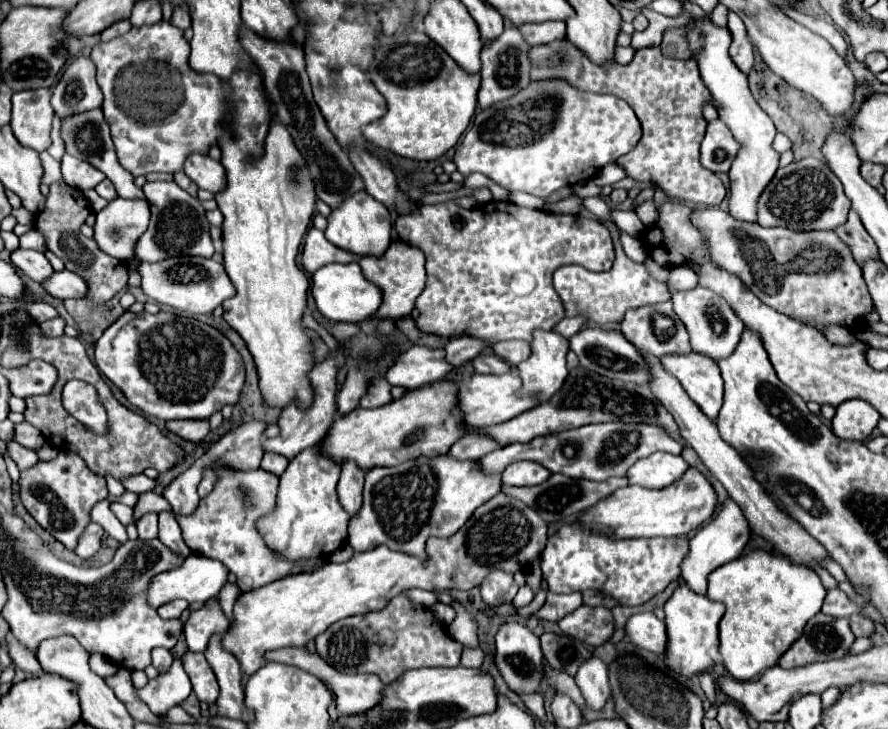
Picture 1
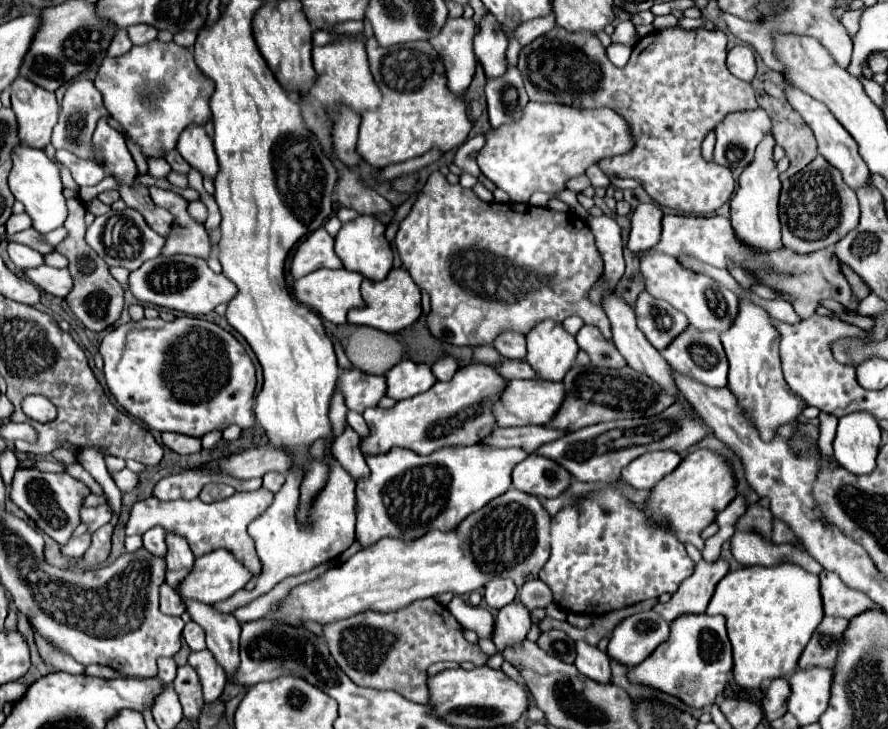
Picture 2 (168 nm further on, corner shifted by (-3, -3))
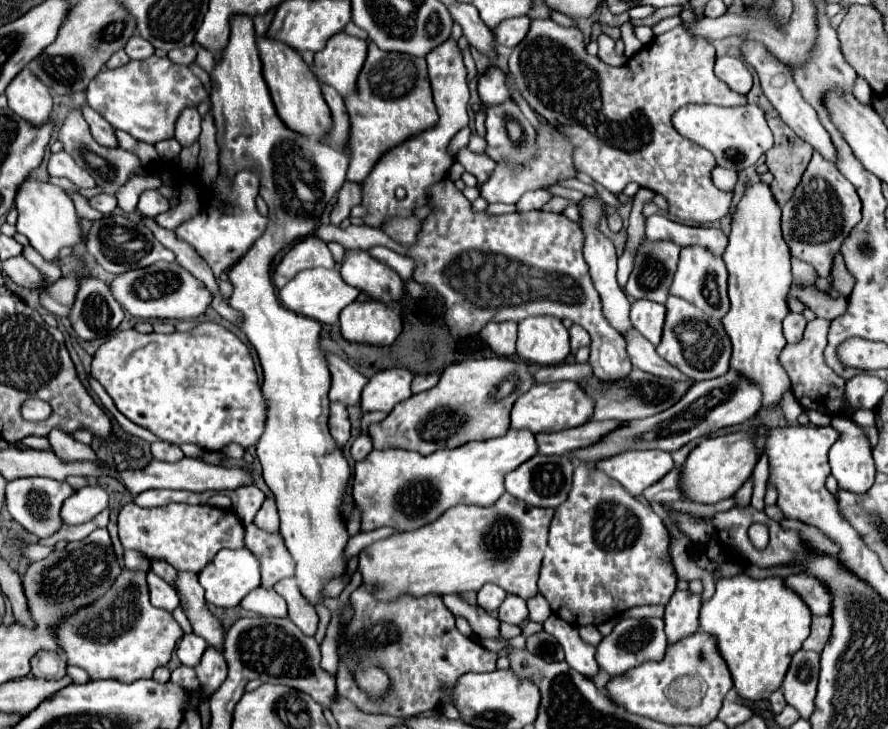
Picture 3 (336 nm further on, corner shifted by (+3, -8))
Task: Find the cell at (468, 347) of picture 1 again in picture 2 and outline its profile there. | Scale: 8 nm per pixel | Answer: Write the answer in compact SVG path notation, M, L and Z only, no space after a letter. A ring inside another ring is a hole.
M443 356L439 358L433 366L431 366L433 374L437 376L437 380L449 380L457 370L459 370L459 364L457 364L457 358L453 356Z

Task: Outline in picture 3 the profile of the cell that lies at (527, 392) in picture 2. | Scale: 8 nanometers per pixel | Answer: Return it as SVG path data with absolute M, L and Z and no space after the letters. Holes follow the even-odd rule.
M557 381L557 383L535 383L525 395L517 399L511 411L513 429L529 429L537 433L551 433L561 429L571 429L587 423L595 409L595 401L583 393L579 383L575 381Z

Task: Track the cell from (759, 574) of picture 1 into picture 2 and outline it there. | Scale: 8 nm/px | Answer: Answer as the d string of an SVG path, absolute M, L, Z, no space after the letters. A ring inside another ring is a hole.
M779 564L779 566L773 566L773 568L765 568L765 566L743 566L743 568L737 568L737 570L731 570L727 576L723 576L715 588L715 594L707 606L707 614L723 614L725 620L727 620L727 634L729 634L729 640L731 640L731 646L733 646L733 676L735 676L735 682L743 688L757 688L761 686L763 680L773 680L773 678L779 678L779 676L787 676L791 674L795 668L797 668L797 660L805 648L805 644L809 642L813 630L817 628L817 624L821 622L823 618L823 604L821 604L821 592L819 592L819 576L815 574L809 574L807 570L803 570L801 566L797 564Z

